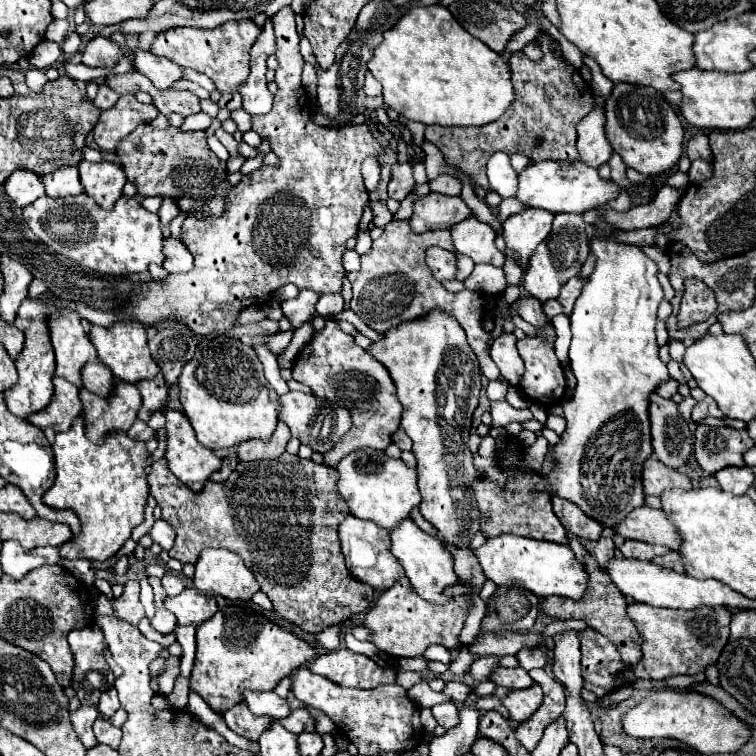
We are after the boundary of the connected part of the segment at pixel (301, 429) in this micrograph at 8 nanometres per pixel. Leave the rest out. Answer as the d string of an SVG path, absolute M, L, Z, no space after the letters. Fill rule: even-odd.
M288 392L284 396L280 396L280 422L284 422L292 436L298 438L302 444L308 444L314 452L330 452L336 442L350 430L350 412L346 408L332 408L326 400L322 402L320 398L316 398L314 394L304 394L304 392Z

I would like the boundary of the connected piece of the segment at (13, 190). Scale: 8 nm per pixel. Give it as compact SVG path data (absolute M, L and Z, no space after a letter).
M16 170L14 174L10 174L8 180L4 182L4 190L12 198L12 202L20 208L44 196L44 186L40 182L40 176L36 176L30 170Z

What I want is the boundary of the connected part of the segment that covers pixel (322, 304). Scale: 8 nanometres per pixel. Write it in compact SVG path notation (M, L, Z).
M324 294L316 302L316 314L324 316L324 318L334 316L342 310L344 310L344 298L340 294Z

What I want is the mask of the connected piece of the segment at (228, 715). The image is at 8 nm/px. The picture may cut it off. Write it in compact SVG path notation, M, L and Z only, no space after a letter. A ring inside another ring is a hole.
M240 702L234 708L226 710L224 712L224 720L226 720L226 726L232 732L244 736L246 740L254 740L254 742L258 742L258 738L272 724L272 718L270 716L254 716L244 702Z

